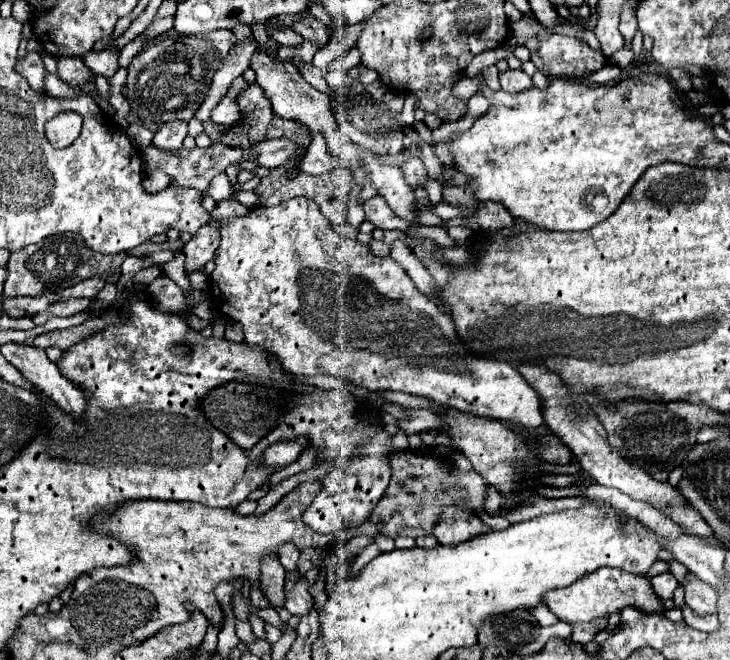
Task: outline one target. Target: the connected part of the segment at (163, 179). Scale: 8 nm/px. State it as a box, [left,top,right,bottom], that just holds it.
[143,170,169,194]

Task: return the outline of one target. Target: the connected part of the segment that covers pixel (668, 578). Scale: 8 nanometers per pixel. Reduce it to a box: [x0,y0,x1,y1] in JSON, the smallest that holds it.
[651,572,679,600]

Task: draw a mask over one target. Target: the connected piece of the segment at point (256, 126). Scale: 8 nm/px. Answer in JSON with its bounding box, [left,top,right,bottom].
[213,82,275,148]

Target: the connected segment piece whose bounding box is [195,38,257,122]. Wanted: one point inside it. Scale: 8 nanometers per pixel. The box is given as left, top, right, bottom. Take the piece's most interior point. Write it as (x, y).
(238, 60)

